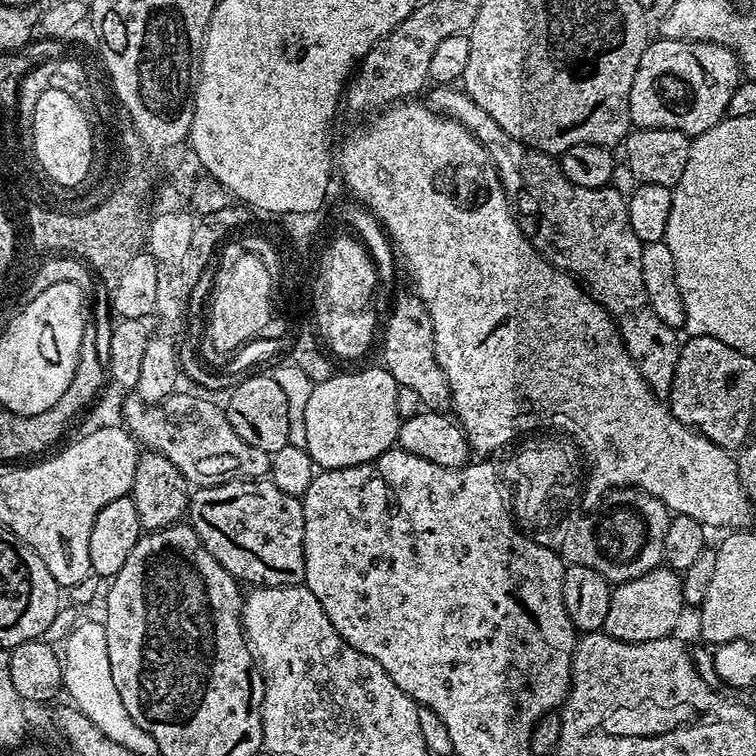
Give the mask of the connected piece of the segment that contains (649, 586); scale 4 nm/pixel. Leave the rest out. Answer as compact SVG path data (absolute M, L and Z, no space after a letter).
M671 566L652 568L638 578L613 587L603 631L620 640L653 640L670 636L677 631L680 611L685 611L685 608L681 573Z

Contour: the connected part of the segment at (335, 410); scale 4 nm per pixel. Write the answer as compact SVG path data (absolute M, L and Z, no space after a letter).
M383 366L364 368L361 372L333 374L331 378L315 385L310 394L310 403L306 406L306 446L310 458L317 469L349 468L377 460L383 452L396 444L402 417L398 414L396 379Z

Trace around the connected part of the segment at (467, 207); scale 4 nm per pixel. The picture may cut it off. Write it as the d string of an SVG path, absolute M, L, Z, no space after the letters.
M412 98L405 99L403 102L397 102L383 110L377 111L375 115L371 117L372 120L369 124L364 124L361 128L356 128L352 132L352 136L348 136L344 141L341 142L340 148L338 144L338 172L344 175L344 184L353 192L355 199L359 203L363 204L369 211L376 216L376 220L380 223L381 227L387 233L388 239L391 241L391 245L394 249L395 255L398 257L399 263L402 265L404 263L404 268L408 271L408 276L412 279L411 287L414 289L416 297L420 299L423 311L428 313L430 318L430 326L432 327L432 333L434 334L434 350L436 351L436 357L438 362L442 366L442 370L446 374L448 379L448 385L452 391L452 402L450 405L451 411L454 413L455 419L458 421L461 428L464 429L466 438L468 439L468 445L472 447L473 453L480 454L480 452L493 452L500 450L500 442L512 436L513 433L517 432L517 429L525 428L527 426L532 426L535 420L538 419L549 419L552 418L556 425L564 427L572 432L580 432L581 438L588 443L587 451L592 456L592 482L590 482L590 492L588 492L588 504L594 504L608 486L614 486L614 484L625 484L627 483L629 488L635 488L646 494L650 494L654 498L660 500L668 508L669 513L678 516L689 516L694 518L699 524L714 526L721 530L744 530L749 527L748 524L752 520L752 504L753 501L750 499L747 492L744 490L744 483L741 482L738 476L738 466L736 465L737 457L733 455L729 449L718 446L714 442L710 442L705 438L705 436L700 432L695 432L693 428L687 428L682 422L678 422L678 418L672 416L672 409L668 407L667 403L661 397L657 396L653 392L651 386L647 384L642 378L642 374L638 370L638 366L630 358L630 354L626 350L624 345L624 340L620 336L620 331L617 330L615 322L613 322L612 317L609 316L608 311L593 298L592 293L587 291L583 284L574 276L568 275L568 273L563 272L560 268L555 268L550 261L547 260L544 255L539 252L537 248L532 245L528 239L525 238L524 232L520 229L520 221L508 199L508 194L505 192L502 182L498 178L496 173L496 167L494 162L490 158L490 154L481 146L478 142L478 138L474 138L474 134L470 130L466 130L466 126L462 126L456 120L452 120L449 116L443 115L438 112L433 112L431 108L428 107L427 103L420 102L420 104L415 104L417 101Z

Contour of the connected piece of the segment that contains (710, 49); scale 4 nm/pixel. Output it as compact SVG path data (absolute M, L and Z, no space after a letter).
M656 38L649 43L648 49L642 54L642 62L638 62L638 70L634 74L634 86L630 86L630 118L636 128L669 128L684 132L689 138L702 135L706 130L714 127L719 120L728 116L730 98L734 98L734 90L742 82L742 69L740 59L736 53L731 52L726 46L721 44L711 44L705 40L665 40Z

